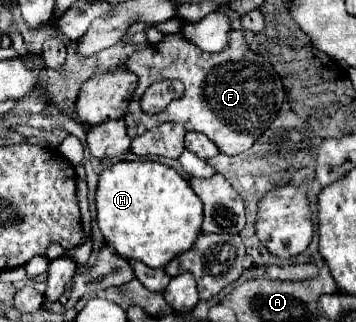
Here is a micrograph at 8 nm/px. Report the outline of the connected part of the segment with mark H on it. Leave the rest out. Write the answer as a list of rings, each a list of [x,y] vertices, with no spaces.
[[[117,162],[101,172],[97,188],[97,224],[119,256],[133,262],[135,278],[153,292],[163,292],[169,276],[161,268],[187,252],[201,234],[203,204],[189,182],[171,166],[159,162]]]

